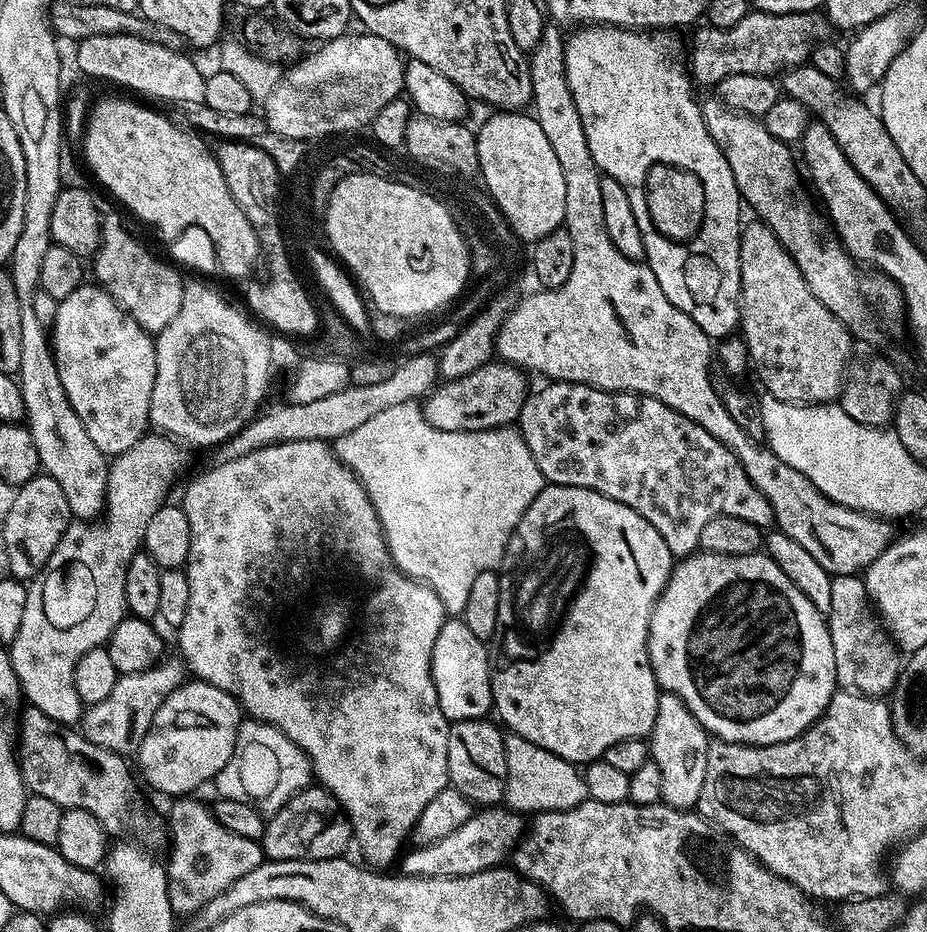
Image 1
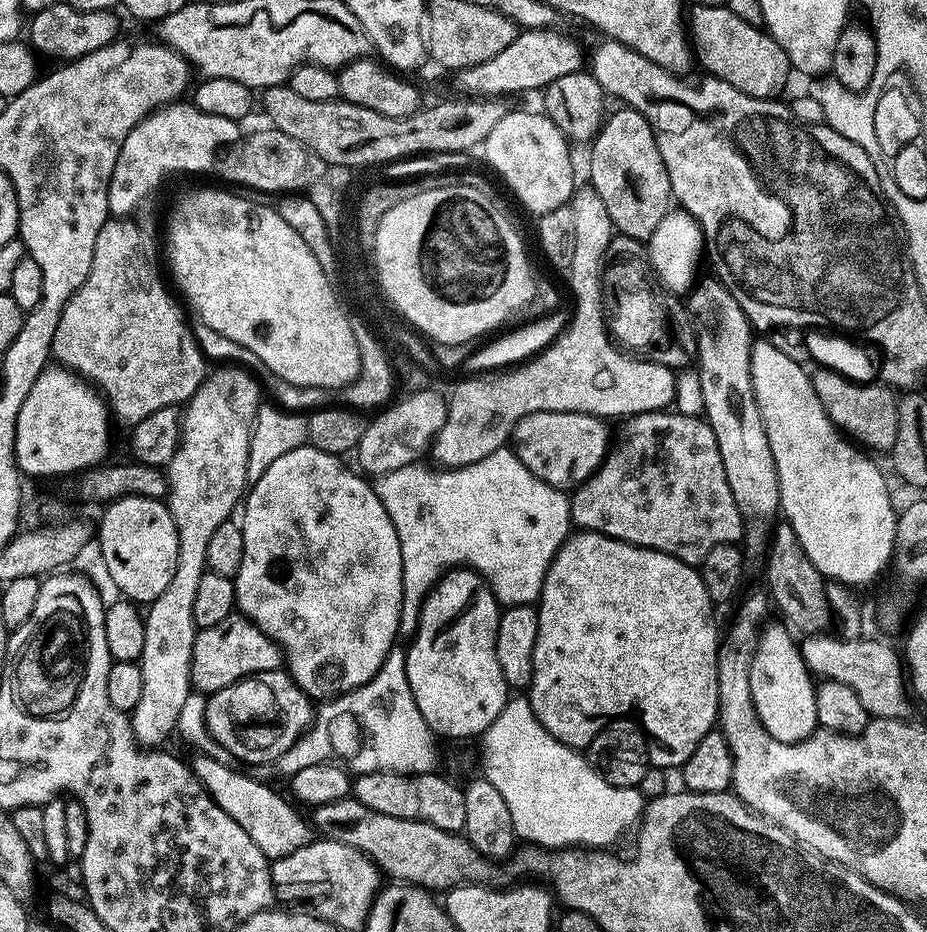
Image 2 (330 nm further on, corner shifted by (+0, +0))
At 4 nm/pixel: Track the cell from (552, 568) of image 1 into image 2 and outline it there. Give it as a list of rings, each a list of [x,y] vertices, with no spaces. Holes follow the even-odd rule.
[[[576,530],[568,536],[567,540],[557,550],[556,556],[549,564],[548,572],[545,574],[544,584],[541,586],[540,597],[538,599],[538,607],[536,608],[536,641],[534,642],[532,650],[532,680],[529,681],[526,689],[526,699],[531,712],[531,715],[536,715],[536,720],[541,725],[539,726],[543,731],[554,734],[554,738],[558,738],[564,744],[569,744],[571,748],[577,750],[587,749],[588,743],[594,738],[594,731],[592,732],[592,719],[595,716],[624,716],[629,712],[642,729],[643,735],[646,737],[646,760],[651,767],[661,770],[669,770],[668,768],[679,769],[681,765],[691,756],[691,752],[695,750],[703,736],[708,732],[713,731],[714,725],[718,720],[718,670],[716,669],[716,657],[719,653],[722,643],[722,636],[716,633],[716,616],[712,613],[714,602],[710,598],[710,594],[706,590],[706,586],[702,582],[699,571],[695,567],[692,568],[684,560],[679,560],[679,555],[671,552],[659,552],[653,548],[643,548],[637,544],[627,544],[621,540],[615,540],[609,536],[604,536],[601,532],[585,532],[583,530]]]

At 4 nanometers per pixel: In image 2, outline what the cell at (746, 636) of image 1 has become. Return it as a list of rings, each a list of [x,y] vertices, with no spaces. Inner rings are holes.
[[[772,623],[763,625],[756,641],[756,651],[752,653],[748,667],[750,698],[752,708],[767,732],[778,742],[793,744],[817,731],[817,685],[802,658],[797,637],[783,623]]]

